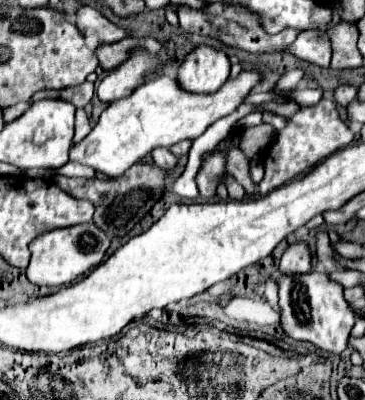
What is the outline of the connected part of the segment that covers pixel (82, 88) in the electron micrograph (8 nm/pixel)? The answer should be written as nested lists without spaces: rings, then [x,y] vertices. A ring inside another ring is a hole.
[[[85,81],[83,85],[77,85],[77,87],[67,87],[67,89],[59,89],[59,91],[41,91],[31,99],[30,103],[39,101],[39,99],[47,99],[47,97],[65,99],[65,101],[73,103],[75,107],[85,107],[93,97],[93,83]]]

